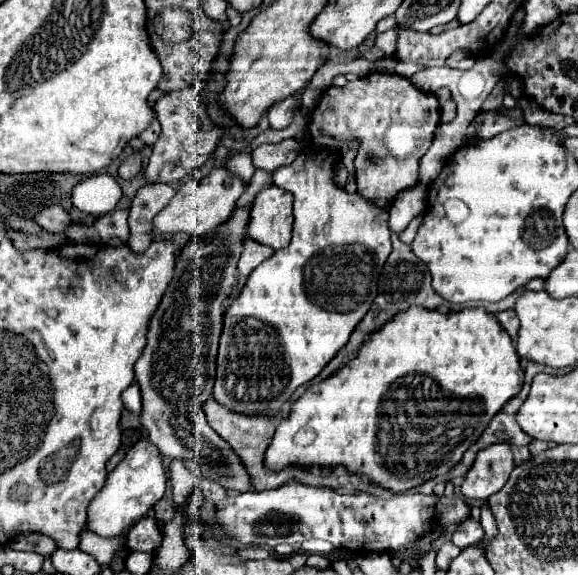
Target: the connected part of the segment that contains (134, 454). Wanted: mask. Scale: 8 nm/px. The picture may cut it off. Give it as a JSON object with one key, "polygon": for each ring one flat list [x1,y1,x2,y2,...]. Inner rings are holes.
{"polygon":[[139,440,113,472,107,474,103,490,93,498,89,506,89,530,101,536,117,536,129,530,133,522,143,518,155,502,159,502,167,490,167,468,161,452,151,446,149,440]]}

